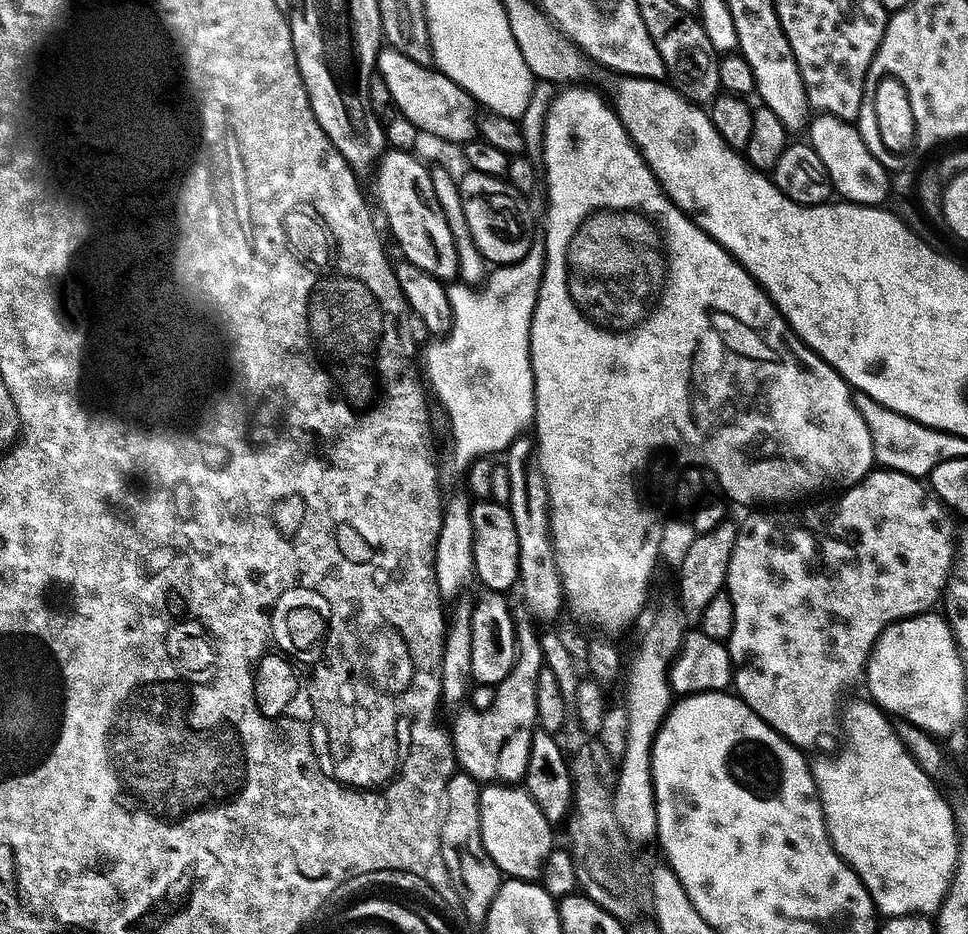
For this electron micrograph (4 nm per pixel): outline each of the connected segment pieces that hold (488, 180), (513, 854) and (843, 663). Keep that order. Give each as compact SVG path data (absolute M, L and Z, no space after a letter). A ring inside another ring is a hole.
M472 170L467 174L465 180L459 181L461 200L465 204L474 242L487 263L492 266L510 265L526 258L530 240L520 233L520 224L516 221L518 196L511 184L507 179L485 172Z
M506 784L487 785L481 791L480 821L483 828L484 850L495 862L501 873L507 877L517 878L528 883L539 881L551 861L552 853L556 850L554 845L555 827L546 819L539 804L533 800L527 791L516 789L519 787Z
M878 470L874 472L863 484L857 488L851 488L843 493L837 508L832 508L825 514L820 508L812 508L805 516L800 516L793 522L792 528L784 528L776 532L772 524L764 520L756 520L748 529L739 533L736 541L736 549L732 551L732 561L728 567L728 582L726 592L731 596L734 606L734 630L730 639L730 660L733 665L752 664L752 668L735 669L734 688L742 694L744 703L749 704L762 720L770 725L780 736L786 737L791 744L795 744L801 750L809 750L820 740L820 735L832 724L832 719L837 719L838 709L841 707L840 695L844 687L855 676L865 675L868 661L872 659L872 650L880 640L889 624L898 620L909 620L912 616L927 613L936 604L940 591L945 591L944 579L949 579L950 564L948 568L948 556L944 553L942 545L936 541L936 535L940 528L936 525L936 519L940 512L936 508L928 508L928 500L924 497L925 485L919 480L912 480L909 476L903 476L900 472L891 470ZM772 536L772 541L764 540Z

